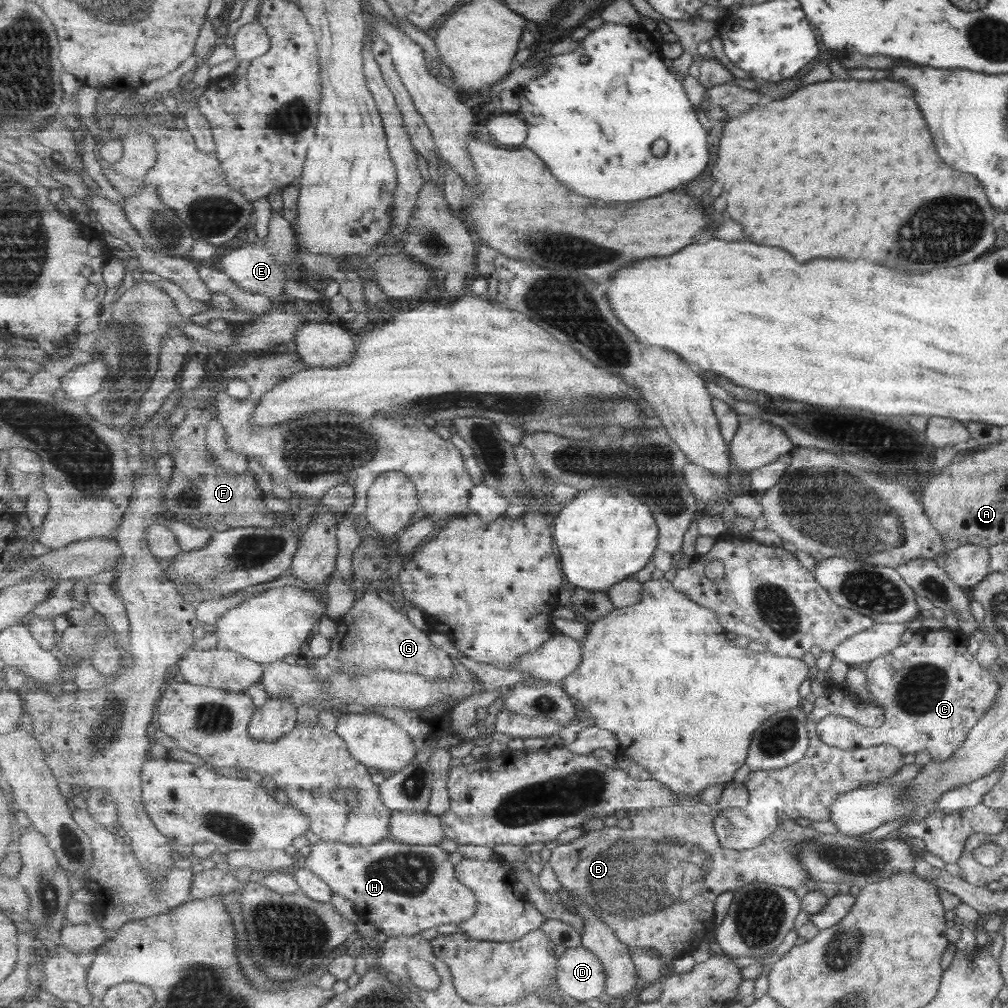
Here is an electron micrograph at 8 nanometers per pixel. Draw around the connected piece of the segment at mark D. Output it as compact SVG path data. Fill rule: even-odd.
M584 945L568 947L559 958L559 986L581 1002L602 998L607 993L607 980L607 969L603 962Z

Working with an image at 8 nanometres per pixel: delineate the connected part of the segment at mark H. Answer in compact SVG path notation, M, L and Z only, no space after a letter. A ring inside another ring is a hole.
M392 838L371 847L320 841L312 846L312 852L301 865L323 878L336 894L352 901L360 917L376 924L389 937L420 935L442 924L459 925L479 911L479 896L459 879L457 865L450 862L450 853L440 845L406 844Z

